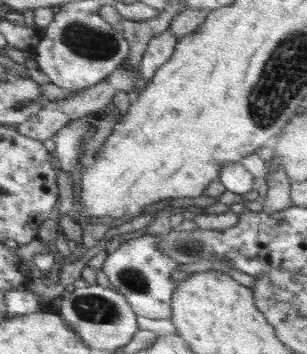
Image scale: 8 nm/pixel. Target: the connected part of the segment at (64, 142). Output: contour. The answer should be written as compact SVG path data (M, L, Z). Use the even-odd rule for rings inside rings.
M87 115L79 120L73 120L69 125L61 128L53 137L56 157L61 170L71 174L80 156L79 145L88 134L90 125L95 122L96 115Z

